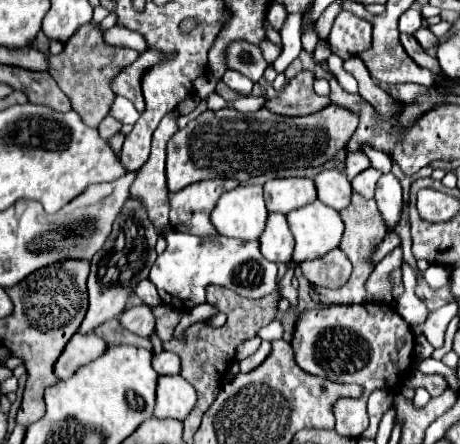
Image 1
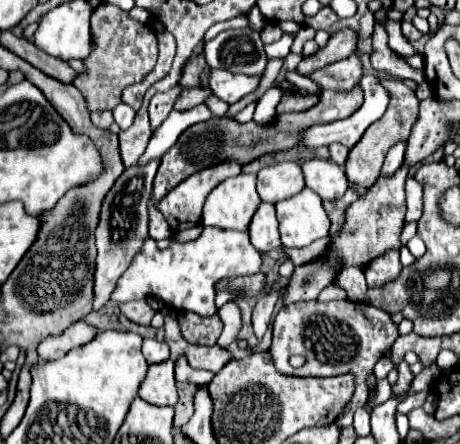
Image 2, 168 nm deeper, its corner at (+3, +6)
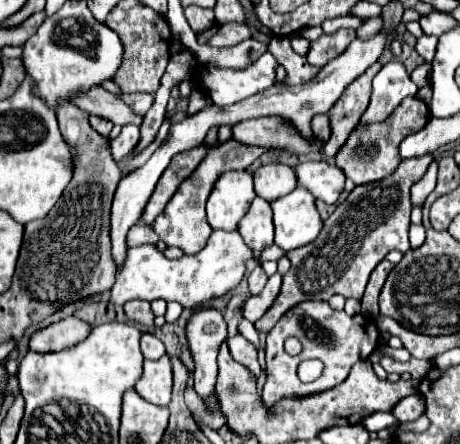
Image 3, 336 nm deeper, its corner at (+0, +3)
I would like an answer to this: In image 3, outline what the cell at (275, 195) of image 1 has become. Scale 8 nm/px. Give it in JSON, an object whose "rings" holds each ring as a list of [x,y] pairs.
{"rings":[[[283,163],[261,165],[253,173],[253,181],[255,181],[255,193],[265,201],[279,199],[297,187],[295,171]]]}

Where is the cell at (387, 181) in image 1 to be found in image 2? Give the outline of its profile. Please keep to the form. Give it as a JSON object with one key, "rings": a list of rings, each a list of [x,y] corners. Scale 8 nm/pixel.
{"rings":[[[398,142],[396,146],[390,148],[384,164],[382,164],[382,170],[380,170],[380,176],[392,176],[400,166],[402,166],[402,160],[404,160],[404,152],[406,152],[406,142]]]}

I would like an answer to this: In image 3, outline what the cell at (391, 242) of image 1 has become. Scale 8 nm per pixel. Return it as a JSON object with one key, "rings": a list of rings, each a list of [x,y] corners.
{"rings":[[[433,161],[429,165],[427,173],[411,187],[411,201],[413,201],[413,205],[423,205],[427,195],[435,189],[435,183],[437,183],[437,161]]]}

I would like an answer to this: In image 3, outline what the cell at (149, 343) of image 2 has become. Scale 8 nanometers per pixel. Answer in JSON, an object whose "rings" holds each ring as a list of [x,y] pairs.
{"rings":[[[151,333],[141,335],[141,351],[147,359],[159,359],[165,355],[165,345]]]}

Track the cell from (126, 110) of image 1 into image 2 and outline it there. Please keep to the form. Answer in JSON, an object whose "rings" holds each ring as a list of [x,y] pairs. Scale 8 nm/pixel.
{"rings":[[[120,102],[112,112],[114,112],[114,120],[118,122],[118,126],[122,130],[126,130],[134,122],[134,114],[136,112],[132,108],[128,108],[128,104],[124,104],[124,102]]]}

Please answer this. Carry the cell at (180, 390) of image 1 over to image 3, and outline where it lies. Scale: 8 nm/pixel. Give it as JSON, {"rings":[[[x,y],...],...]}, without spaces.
{"rings":[[[163,355],[157,361],[145,359],[143,363],[143,375],[139,383],[135,385],[135,391],[153,405],[169,405],[171,401],[171,361],[167,355]]]}

